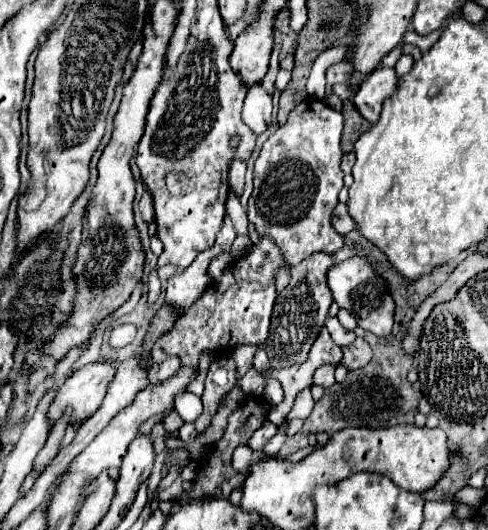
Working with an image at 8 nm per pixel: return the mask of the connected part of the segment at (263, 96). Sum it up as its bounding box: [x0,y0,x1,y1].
[243,85,271,135]

